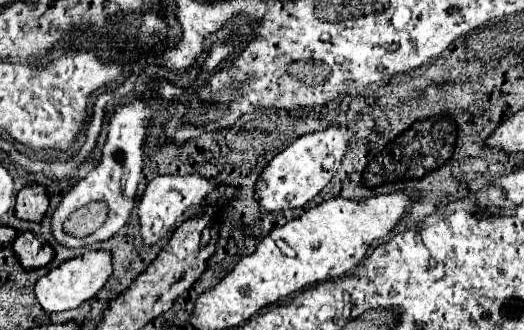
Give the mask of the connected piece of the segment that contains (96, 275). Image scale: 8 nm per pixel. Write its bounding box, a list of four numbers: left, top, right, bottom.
[34,250,112,312]

